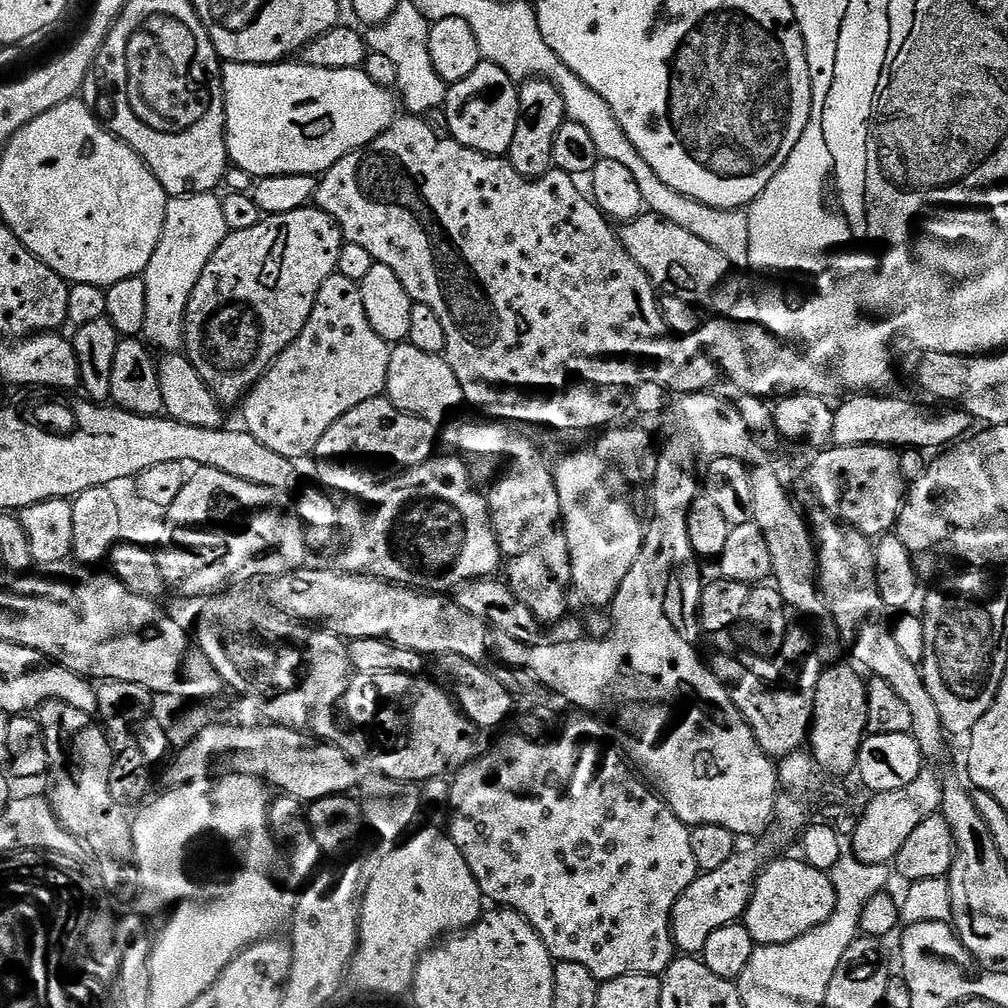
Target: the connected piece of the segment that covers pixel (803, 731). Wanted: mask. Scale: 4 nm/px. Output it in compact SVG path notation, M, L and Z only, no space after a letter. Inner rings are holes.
M720 652L711 657L710 667L713 674L722 682L726 694L730 694L730 702L738 706L742 718L750 726L758 746L766 755L783 758L791 752L801 751L809 743L812 730L812 700L805 693L791 687L780 688L762 682L742 666L739 655L727 656Z

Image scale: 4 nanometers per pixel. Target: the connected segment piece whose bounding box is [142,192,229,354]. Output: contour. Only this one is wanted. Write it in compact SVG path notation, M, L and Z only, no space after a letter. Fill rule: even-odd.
M203 192L169 199L162 238L143 275L146 282L146 322L142 336L153 349L161 348L164 354L176 354L183 349L184 315L190 294L194 286L198 286L206 262L210 262L214 250L222 246L228 233L219 195Z

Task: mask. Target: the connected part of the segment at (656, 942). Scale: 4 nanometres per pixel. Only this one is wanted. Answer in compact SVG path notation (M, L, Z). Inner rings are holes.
M576 714L565 728L563 725L559 729L558 734L543 742L527 740L519 734L504 736L485 756L484 753L477 755L476 759L464 765L451 777L446 805L447 835L451 836L458 846L462 858L466 858L466 866L470 866L478 882L481 897L488 899L489 896L493 905L512 908L522 914L542 938L553 961L578 962L578 966L586 966L586 970L590 970L590 974L594 974L598 982L622 978L635 972L647 976L662 974L671 966L674 959L672 907L676 899L684 893L686 886L694 883L698 875L694 850L690 847L689 825L683 824L672 813L668 803L629 767L619 747L611 748L610 745L603 744L603 727L605 728L605 725L591 714Z

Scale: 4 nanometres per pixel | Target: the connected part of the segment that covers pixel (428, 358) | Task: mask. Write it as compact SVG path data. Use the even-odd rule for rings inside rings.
M407 342L395 345L390 351L384 392L386 399L398 410L414 414L437 426L443 426L460 407L463 409L466 404L462 386L458 386L458 378L454 378L454 370L450 370L447 359L435 352L418 350L418 346Z

